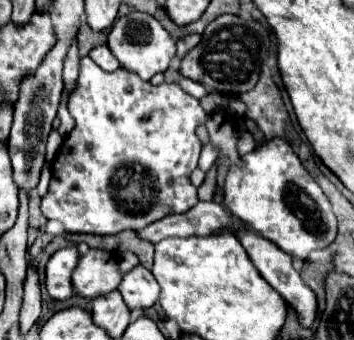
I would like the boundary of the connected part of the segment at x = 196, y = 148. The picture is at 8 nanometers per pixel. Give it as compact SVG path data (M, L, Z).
M89 56L81 58L81 70L79 70L79 80L77 80L77 88L75 92L71 94L69 98L69 112L71 116L75 118L75 128L71 134L65 136L61 148L59 148L59 156L55 158L53 166L51 166L51 184L49 184L49 192L47 196L41 200L41 210L43 214L49 218L49 220L59 220L63 224L63 228L67 232L85 232L85 234L119 234L123 230L139 230L139 228L145 228L147 224L153 224L155 220L167 216L167 214L175 214L175 212L187 212L191 210L199 200L197 200L197 188L189 182L189 174L197 168L197 160L199 160L199 152L203 148L201 140L197 138L195 134L195 128L207 120L207 114L205 110L201 108L199 100L189 96L179 84L159 84L159 86L153 86L145 80L139 80L139 76L135 76L133 72L127 72L123 68L115 70L115 72L103 72Z

